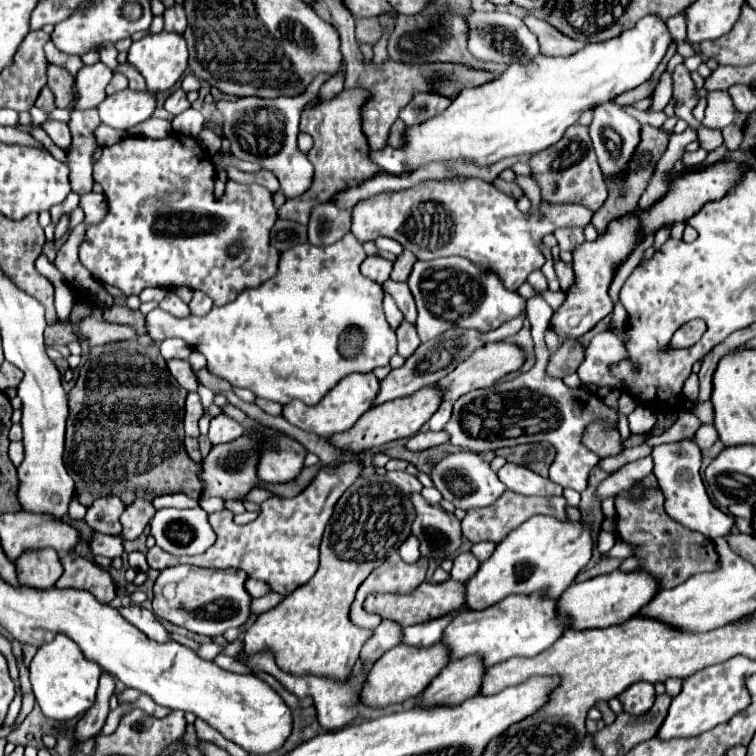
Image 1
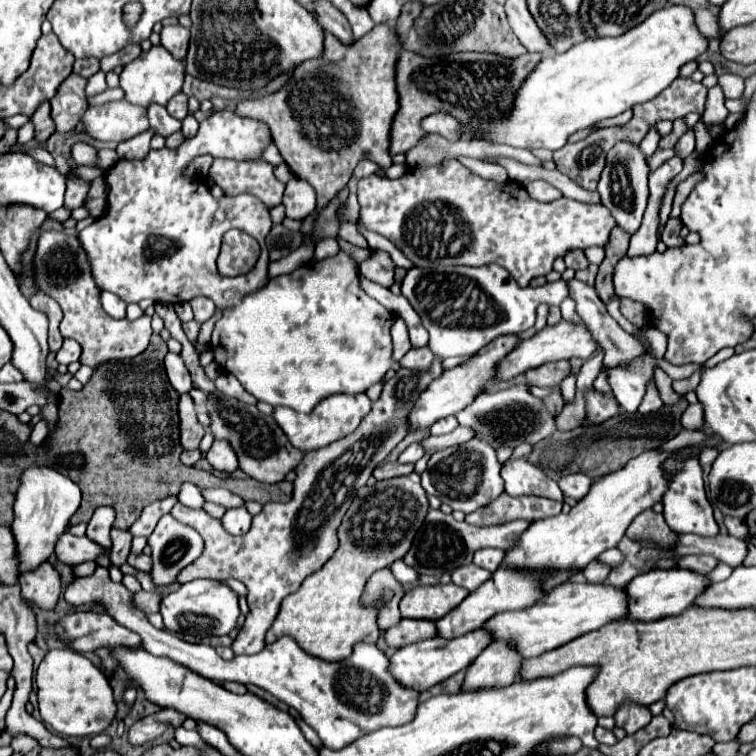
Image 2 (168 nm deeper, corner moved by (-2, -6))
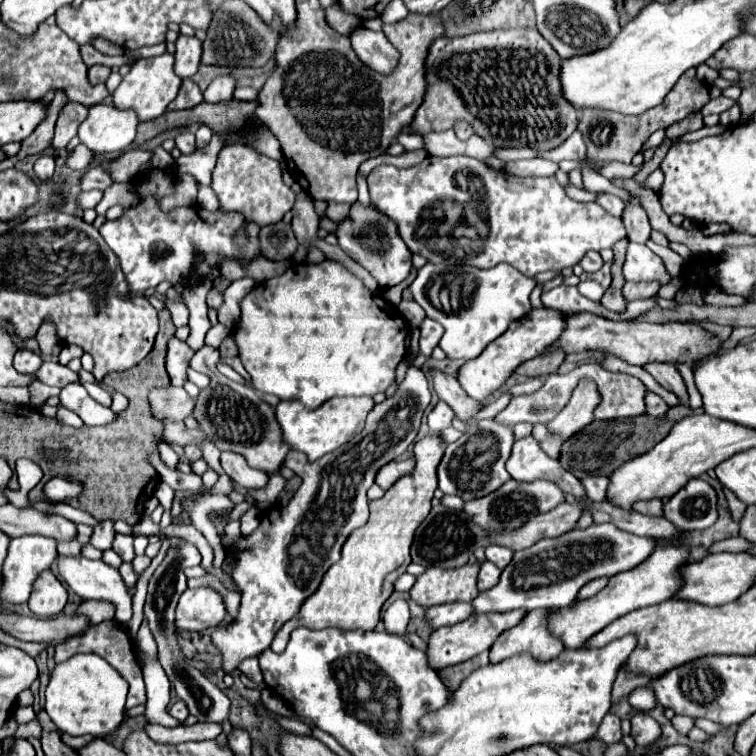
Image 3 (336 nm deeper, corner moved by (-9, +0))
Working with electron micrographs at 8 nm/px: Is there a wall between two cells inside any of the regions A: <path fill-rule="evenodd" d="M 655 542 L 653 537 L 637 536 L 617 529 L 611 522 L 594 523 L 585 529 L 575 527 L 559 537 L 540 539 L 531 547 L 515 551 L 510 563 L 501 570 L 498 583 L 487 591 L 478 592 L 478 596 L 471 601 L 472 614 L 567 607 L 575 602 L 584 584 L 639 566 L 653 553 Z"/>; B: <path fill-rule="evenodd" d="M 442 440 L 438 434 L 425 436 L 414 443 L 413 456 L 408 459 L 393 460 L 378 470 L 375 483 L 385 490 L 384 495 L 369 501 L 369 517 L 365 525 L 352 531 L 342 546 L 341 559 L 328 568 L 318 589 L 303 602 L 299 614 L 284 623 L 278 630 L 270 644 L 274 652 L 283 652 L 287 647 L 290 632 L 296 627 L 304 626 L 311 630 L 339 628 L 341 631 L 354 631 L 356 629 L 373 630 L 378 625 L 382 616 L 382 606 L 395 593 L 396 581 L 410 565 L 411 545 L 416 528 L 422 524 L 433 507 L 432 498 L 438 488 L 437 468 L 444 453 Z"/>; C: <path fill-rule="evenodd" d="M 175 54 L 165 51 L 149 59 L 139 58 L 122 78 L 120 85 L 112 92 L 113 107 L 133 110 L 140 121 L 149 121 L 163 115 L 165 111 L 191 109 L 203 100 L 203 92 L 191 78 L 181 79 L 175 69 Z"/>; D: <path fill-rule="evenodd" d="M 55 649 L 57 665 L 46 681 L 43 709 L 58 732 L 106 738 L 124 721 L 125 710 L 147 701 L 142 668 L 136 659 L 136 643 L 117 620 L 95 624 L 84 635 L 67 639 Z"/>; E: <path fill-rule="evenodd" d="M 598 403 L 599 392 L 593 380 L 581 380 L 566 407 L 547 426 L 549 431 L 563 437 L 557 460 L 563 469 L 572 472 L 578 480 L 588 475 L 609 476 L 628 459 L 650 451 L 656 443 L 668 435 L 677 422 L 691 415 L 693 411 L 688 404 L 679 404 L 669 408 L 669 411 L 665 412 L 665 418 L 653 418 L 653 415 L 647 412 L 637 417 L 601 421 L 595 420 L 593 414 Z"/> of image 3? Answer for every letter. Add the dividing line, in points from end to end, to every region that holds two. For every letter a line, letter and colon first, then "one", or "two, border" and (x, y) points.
A: one
B: two, border (414, 455), (415, 463), (412, 469), (407, 474), (400, 476), (385, 490)
C: two, border (183, 80), (177, 93), (167, 105), (167, 109)
D: two, border (57, 663), (79, 652), (101, 656), (124, 679), (128, 686), (124, 703), (125, 709)
E: two, border (594, 420), (578, 431), (563, 440)

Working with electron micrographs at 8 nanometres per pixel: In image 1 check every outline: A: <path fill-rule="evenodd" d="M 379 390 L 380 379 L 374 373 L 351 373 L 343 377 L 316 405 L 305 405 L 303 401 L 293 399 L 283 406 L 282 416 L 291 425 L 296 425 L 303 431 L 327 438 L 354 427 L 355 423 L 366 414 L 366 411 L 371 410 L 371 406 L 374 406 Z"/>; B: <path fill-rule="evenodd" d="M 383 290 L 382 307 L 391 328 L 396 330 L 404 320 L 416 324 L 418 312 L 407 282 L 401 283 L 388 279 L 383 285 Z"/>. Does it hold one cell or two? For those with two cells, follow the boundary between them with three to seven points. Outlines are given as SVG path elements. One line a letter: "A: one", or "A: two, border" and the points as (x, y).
A: one
B: two, border (384, 291), (392, 297), (404, 319)

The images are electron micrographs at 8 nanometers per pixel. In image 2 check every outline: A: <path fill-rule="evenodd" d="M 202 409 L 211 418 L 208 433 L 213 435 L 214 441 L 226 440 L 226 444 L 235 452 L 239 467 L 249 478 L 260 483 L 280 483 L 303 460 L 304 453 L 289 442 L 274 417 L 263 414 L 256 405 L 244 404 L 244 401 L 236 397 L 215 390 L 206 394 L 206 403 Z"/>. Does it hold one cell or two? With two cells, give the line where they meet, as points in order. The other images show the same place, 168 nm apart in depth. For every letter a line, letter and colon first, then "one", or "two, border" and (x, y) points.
A: one

